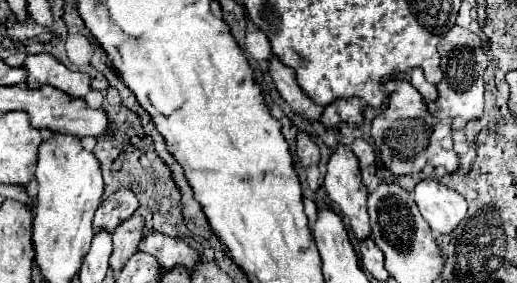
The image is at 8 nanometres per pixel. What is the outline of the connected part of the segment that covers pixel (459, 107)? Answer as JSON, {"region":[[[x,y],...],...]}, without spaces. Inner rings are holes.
{"region":[[[455,26],[443,38],[443,42],[439,42],[439,54],[441,54],[443,80],[437,84],[437,88],[425,80],[421,68],[411,70],[411,84],[421,92],[425,100],[429,100],[427,104],[429,114],[435,114],[435,118],[463,118],[465,122],[481,118],[483,116],[483,72],[489,62],[483,52],[481,40],[471,30]],[[437,90],[439,90],[439,98],[437,98]]]}

